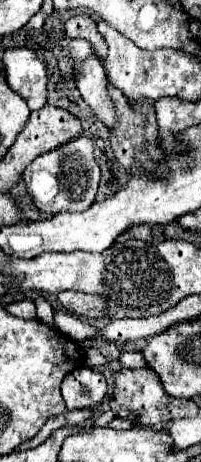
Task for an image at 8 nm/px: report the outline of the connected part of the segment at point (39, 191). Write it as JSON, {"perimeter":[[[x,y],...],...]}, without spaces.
{"perimeter":[[[86,135],[72,139],[64,147],[54,149],[36,157],[24,171],[26,191],[30,193],[34,205],[42,213],[62,213],[62,211],[84,211],[94,203],[96,189],[100,181],[100,167],[92,155],[92,139]]]}

